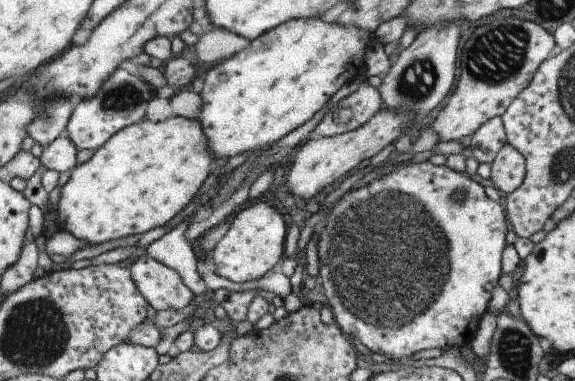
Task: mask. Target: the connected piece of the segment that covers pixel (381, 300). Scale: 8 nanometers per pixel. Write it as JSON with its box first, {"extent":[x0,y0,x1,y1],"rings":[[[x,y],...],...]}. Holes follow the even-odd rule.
{"extent":[317,161,506,359],"rings":[[[430,161],[420,163],[408,163],[400,166],[387,175],[378,177],[367,185],[352,189],[345,193],[340,201],[325,219],[321,234],[317,243],[319,265],[319,282],[324,288],[324,294],[333,313],[334,321],[342,328],[345,334],[355,337],[370,351],[380,352],[388,359],[402,359],[412,357],[426,349],[460,348],[472,344],[479,331],[484,313],[488,311],[492,291],[498,285],[498,279],[503,274],[504,257],[504,233],[506,233],[506,221],[504,221],[504,206],[493,201],[486,195],[484,185],[475,176],[454,171],[451,167],[434,165]],[[462,193],[464,199],[458,201],[456,195]]]}

